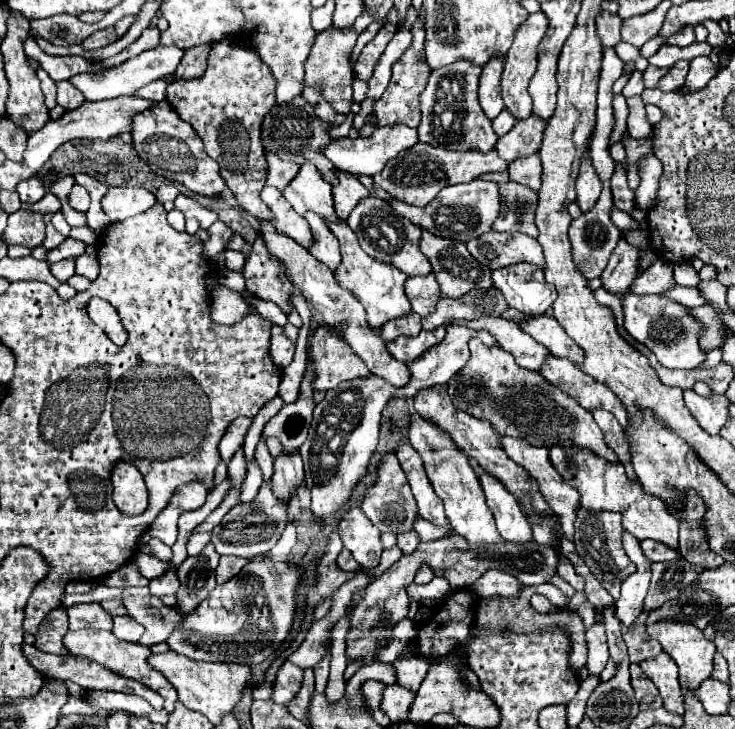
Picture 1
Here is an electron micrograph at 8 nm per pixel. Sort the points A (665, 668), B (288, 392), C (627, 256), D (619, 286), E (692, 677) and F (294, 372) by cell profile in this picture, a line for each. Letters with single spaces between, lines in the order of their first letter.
A
B F
C D
E

